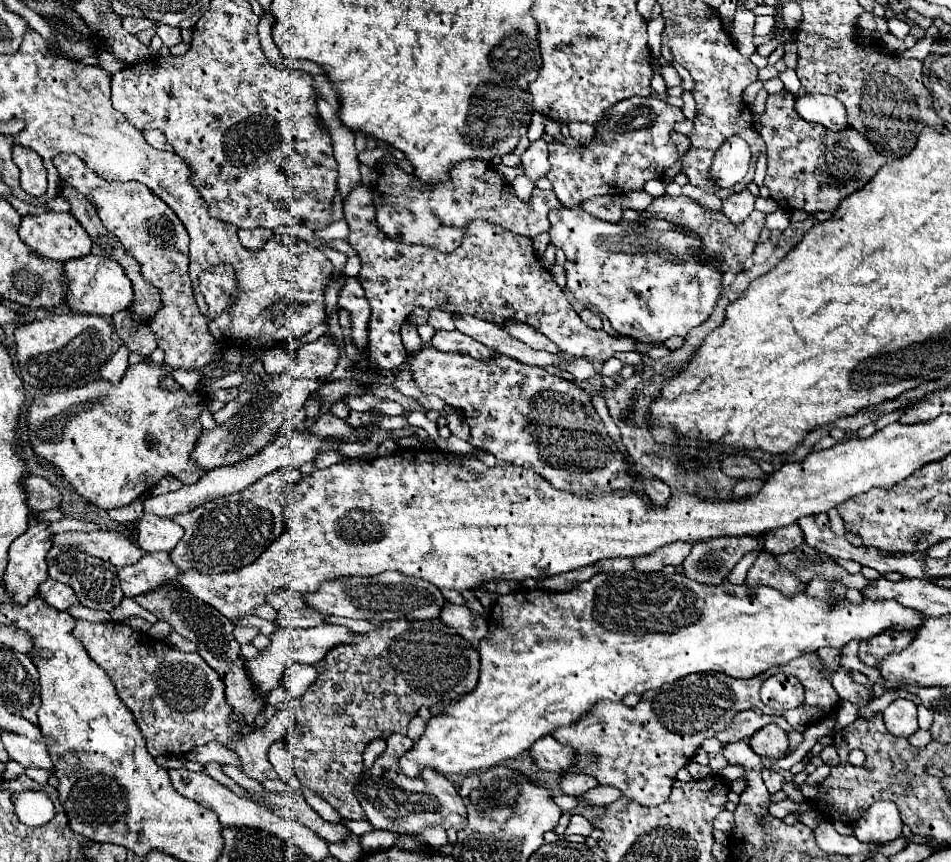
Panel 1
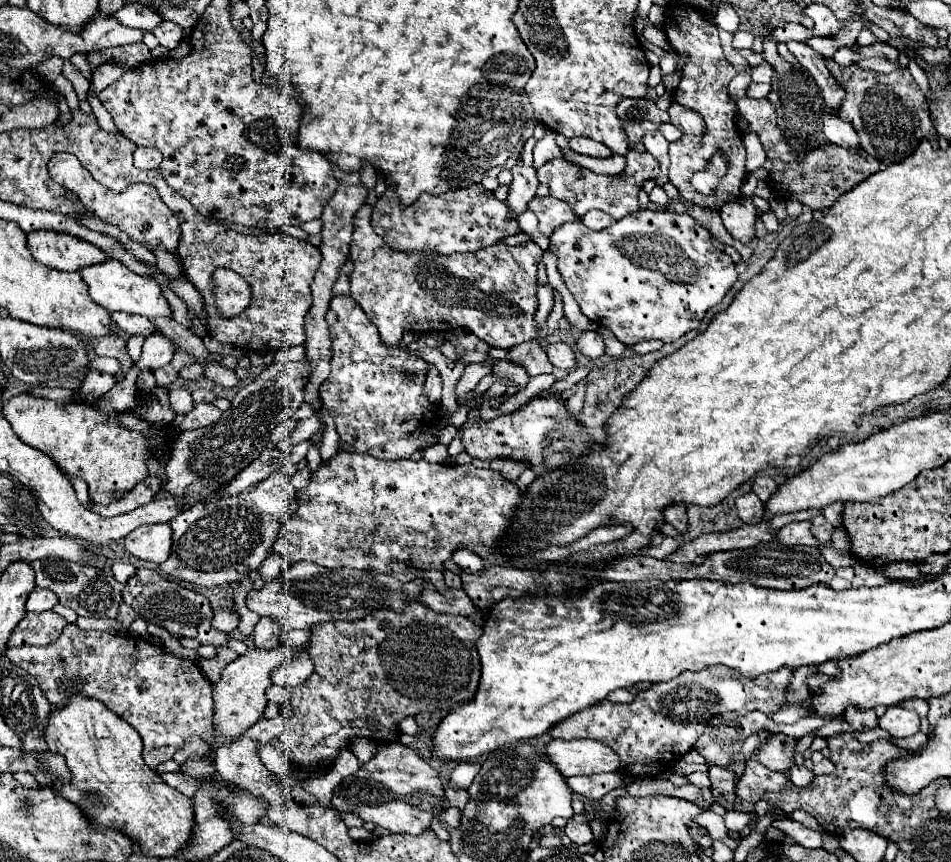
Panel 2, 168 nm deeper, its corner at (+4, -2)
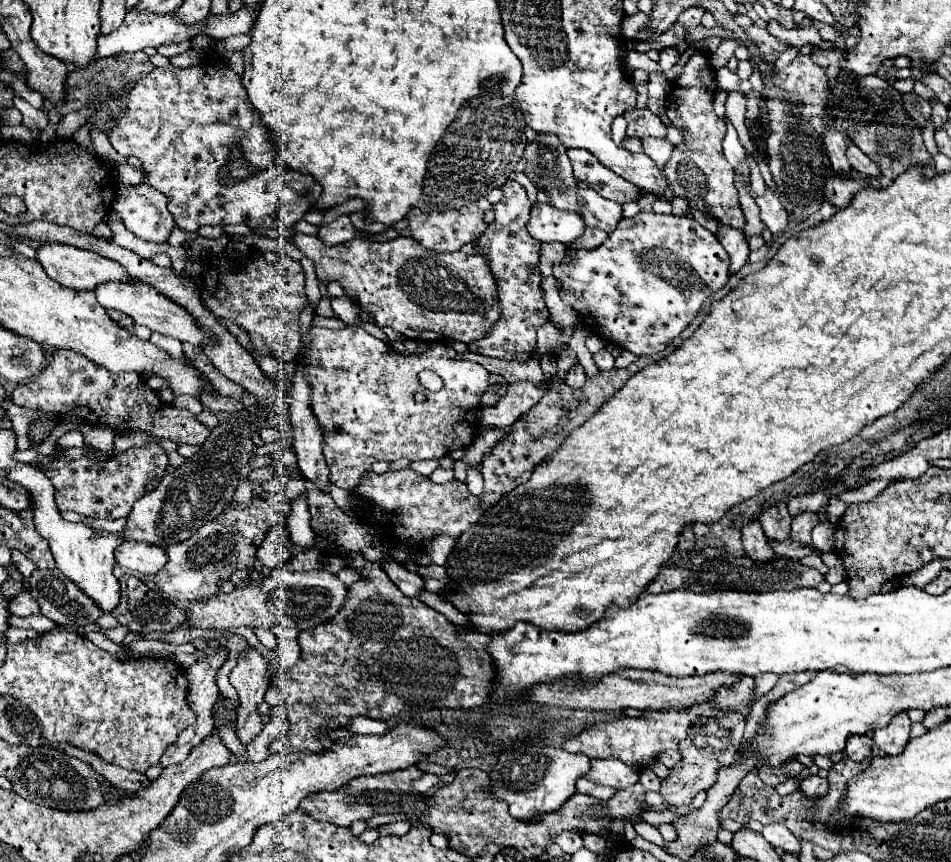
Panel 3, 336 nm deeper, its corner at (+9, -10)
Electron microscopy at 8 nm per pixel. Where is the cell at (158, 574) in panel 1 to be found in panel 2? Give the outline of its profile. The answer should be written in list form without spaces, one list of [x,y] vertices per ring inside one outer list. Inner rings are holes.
[[[116,561],[116,563],[112,565],[112,573],[114,573],[114,577],[116,577],[118,583],[126,583],[126,581],[136,573],[136,567],[130,565],[130,563],[120,563],[120,561]]]

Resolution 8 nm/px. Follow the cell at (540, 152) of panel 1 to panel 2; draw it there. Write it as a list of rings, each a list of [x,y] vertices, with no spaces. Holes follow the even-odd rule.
[[[528,165],[512,167],[512,175],[514,175],[514,179],[510,183],[510,193],[508,193],[506,203],[510,205],[512,213],[518,215],[528,207],[530,199],[536,197],[536,189],[538,189],[540,181],[538,181],[536,169],[528,167]]]

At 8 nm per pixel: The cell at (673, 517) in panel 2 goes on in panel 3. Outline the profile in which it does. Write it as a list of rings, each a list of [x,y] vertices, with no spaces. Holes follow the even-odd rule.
[[[685,527],[685,531],[683,531],[681,537],[679,537],[679,549],[693,551],[693,547],[695,547],[695,535],[693,535],[691,527]]]

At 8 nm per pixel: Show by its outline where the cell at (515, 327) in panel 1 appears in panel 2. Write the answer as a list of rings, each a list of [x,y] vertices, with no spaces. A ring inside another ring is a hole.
[[[558,341],[558,343],[548,343],[546,345],[546,355],[550,359],[550,363],[558,369],[572,369],[576,365],[576,353],[574,349],[564,343],[564,341]]]

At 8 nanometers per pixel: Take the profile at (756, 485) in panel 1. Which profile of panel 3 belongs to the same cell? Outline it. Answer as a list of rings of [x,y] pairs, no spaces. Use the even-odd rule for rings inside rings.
[[[757,521],[749,523],[743,527],[743,547],[745,547],[745,553],[749,559],[753,559],[755,563],[763,565],[763,563],[769,563],[773,561],[777,555],[773,553],[773,549],[769,547],[769,539],[765,537],[761,525]]]

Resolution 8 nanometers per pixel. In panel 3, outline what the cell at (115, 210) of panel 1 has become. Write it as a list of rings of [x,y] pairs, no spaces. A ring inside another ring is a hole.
[[[141,183],[135,187],[119,189],[115,197],[115,211],[125,227],[137,237],[163,243],[175,227],[167,203],[169,199],[161,191],[149,183]]]

